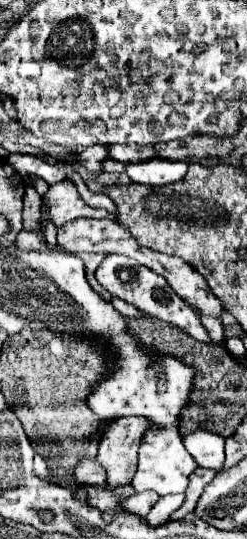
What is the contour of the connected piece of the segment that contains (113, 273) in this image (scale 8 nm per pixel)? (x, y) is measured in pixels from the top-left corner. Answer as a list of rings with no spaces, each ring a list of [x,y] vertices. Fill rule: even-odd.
[[[109,254],[105,256],[105,260],[99,264],[97,272],[95,272],[99,284],[109,292],[115,294],[117,298],[133,304],[137,310],[155,316],[163,322],[169,322],[173,326],[179,326],[181,330],[185,330],[189,336],[197,338],[197,326],[201,326],[195,310],[191,310],[191,306],[187,306],[187,302],[183,302],[167,284],[167,280],[159,274],[155,274],[153,270],[145,268],[145,266],[137,266],[137,268],[129,268],[125,266],[125,256],[117,256],[117,254]]]

